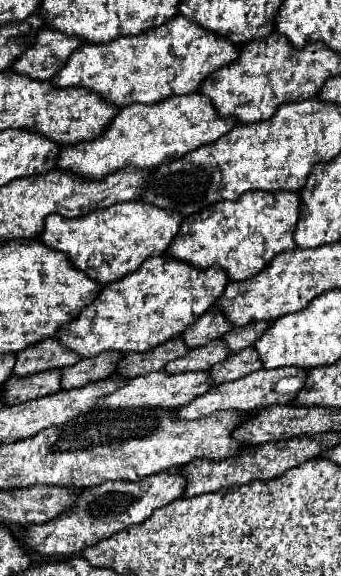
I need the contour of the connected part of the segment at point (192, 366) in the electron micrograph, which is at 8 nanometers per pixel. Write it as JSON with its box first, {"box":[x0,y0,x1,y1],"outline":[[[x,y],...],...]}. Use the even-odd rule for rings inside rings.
{"box":[165,341,231,373],"outline":[[[211,341],[205,347],[191,349],[189,355],[169,361],[165,367],[167,373],[189,373],[189,371],[209,371],[213,365],[225,361],[231,355],[229,347],[223,341]]]}

